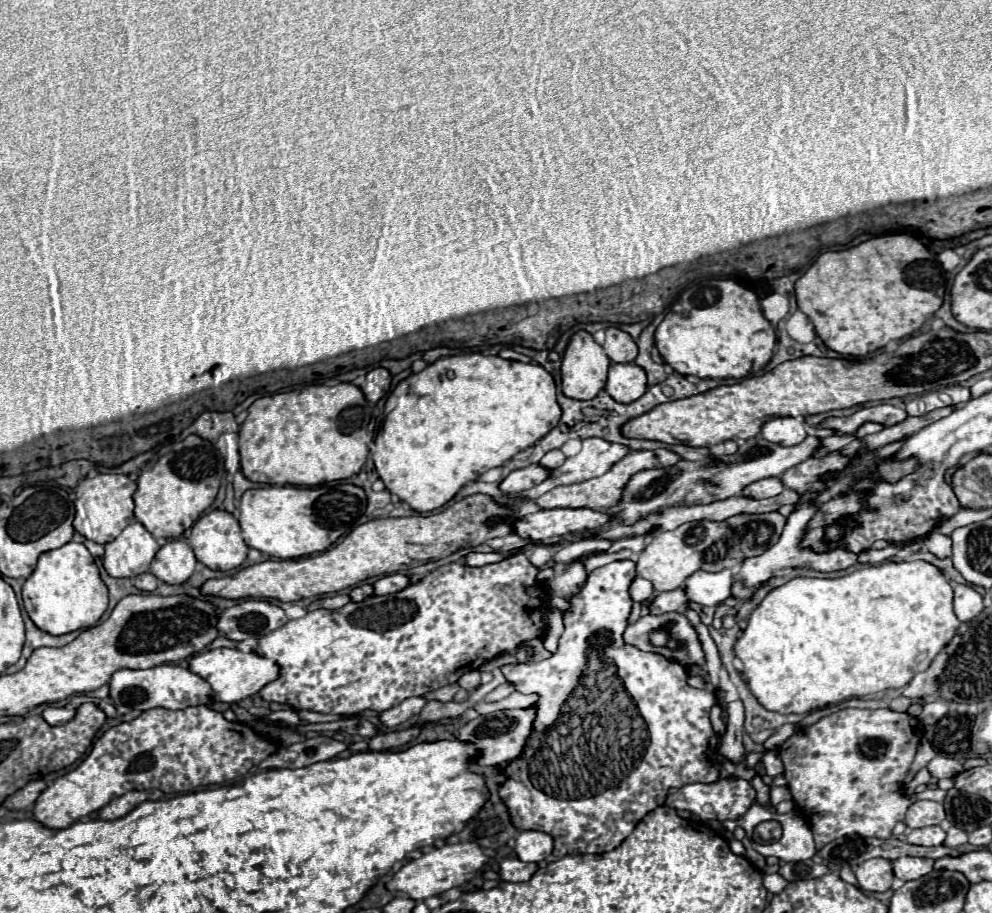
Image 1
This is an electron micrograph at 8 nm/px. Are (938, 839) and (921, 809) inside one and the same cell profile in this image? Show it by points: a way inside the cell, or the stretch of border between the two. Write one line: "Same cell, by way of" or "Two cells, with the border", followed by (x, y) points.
Two cells, with the border (908, 829), (925, 828), (926, 826), (944, 826)

